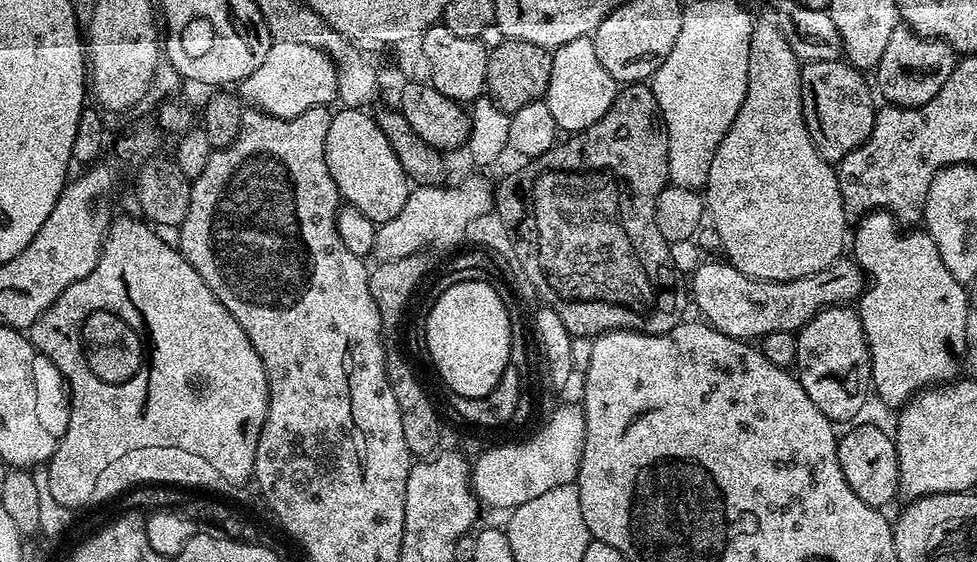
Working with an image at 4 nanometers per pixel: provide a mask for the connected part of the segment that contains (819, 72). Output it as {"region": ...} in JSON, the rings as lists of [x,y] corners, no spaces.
{"region":[[[843,59],[807,61],[800,70],[802,110],[810,138],[822,159],[839,162],[868,140],[876,121],[877,105],[872,105],[873,89],[864,81],[865,73]]]}

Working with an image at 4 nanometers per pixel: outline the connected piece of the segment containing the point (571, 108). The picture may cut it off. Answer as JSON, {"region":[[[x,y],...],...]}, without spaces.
{"region":[[[591,36],[574,38],[574,42],[566,42],[552,52],[550,86],[546,102],[561,133],[575,134],[598,122],[602,114],[610,110],[617,91],[618,81],[610,74],[606,74],[606,66],[598,62],[598,54],[594,54]]]}

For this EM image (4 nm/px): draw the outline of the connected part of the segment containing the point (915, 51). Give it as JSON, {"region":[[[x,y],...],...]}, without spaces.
{"region":[[[897,34],[890,38],[890,42],[886,42],[886,50],[882,50],[882,58],[874,70],[874,88],[879,95],[881,92],[888,99],[885,101],[889,105],[898,108],[917,108],[930,102],[930,98],[934,98],[938,90],[942,90],[958,60],[951,51],[945,50],[939,43],[929,42],[912,34],[907,35]]]}

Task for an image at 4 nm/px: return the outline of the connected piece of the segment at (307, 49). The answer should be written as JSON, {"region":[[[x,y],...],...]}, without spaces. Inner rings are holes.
{"region":[[[275,41],[262,66],[240,81],[238,92],[247,103],[252,103],[249,105],[253,109],[289,120],[311,108],[331,105],[331,100],[337,99],[336,64],[321,48]]]}

